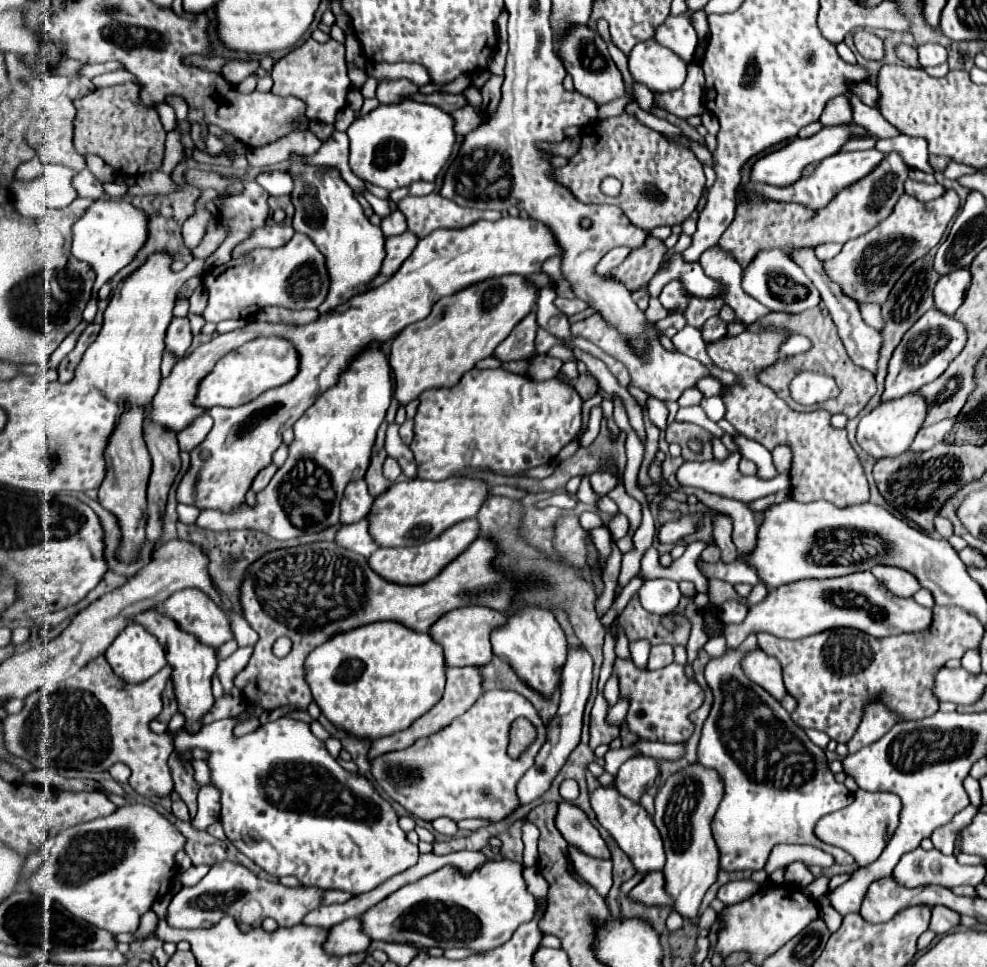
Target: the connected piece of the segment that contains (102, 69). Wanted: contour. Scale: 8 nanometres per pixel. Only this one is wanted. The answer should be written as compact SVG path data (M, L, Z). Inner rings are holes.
M105 63L105 65L85 65L81 69L81 75L83 77L97 77L97 75L103 75L103 73L109 73L109 71L117 71L117 69L123 69L121 63Z

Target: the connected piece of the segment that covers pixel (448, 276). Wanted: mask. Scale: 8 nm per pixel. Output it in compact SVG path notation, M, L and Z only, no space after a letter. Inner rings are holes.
M501 217L499 221L477 221L463 229L437 229L417 243L401 269L383 285L351 297L351 303L331 309L311 323L247 323L245 327L217 335L209 343L199 345L191 355L183 357L173 367L171 375L161 381L159 391L153 397L151 417L155 423L175 433L183 429L177 435L183 451L191 451L195 447L191 451L191 465L177 487L177 501L199 509L227 511L237 507L245 501L245 493L255 475L271 463L271 455L281 445L281 435L287 427L287 421L291 417L297 421L305 409L309 409L311 403L323 391L327 391L327 387L335 385L339 373L369 341L391 341L393 335L397 335L403 327L425 319L435 301L455 295L475 283L511 273L529 275L541 271L541 263L557 253L561 253L561 249L551 231L535 219ZM257 337L281 337L289 341L299 355L297 375L289 383L265 391L243 407L213 407L211 415L195 407L191 401L195 397L199 379L203 379L229 351Z

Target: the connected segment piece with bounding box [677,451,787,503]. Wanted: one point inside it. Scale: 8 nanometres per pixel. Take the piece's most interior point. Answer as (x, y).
(723, 477)

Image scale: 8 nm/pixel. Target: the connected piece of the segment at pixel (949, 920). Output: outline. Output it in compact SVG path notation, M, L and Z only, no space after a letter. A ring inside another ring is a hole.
M935 905L933 907L933 917L931 917L931 923L929 923L929 929L935 933L935 935L945 935L953 929L957 929L961 925L961 917L959 913L943 907L943 905Z

